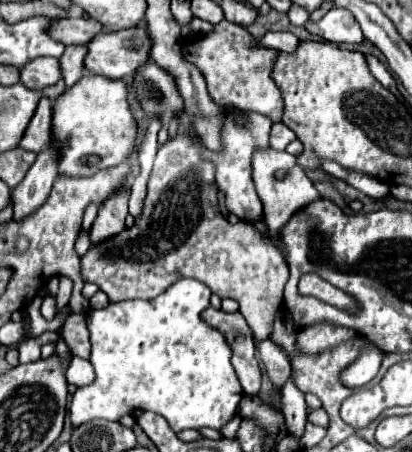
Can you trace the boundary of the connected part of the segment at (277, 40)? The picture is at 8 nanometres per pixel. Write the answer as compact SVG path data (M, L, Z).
M266 32L262 38L258 38L256 42L258 46L264 46L264 48L276 48L276 50L282 50L282 52L294 52L300 44L300 40L290 34L290 32Z

